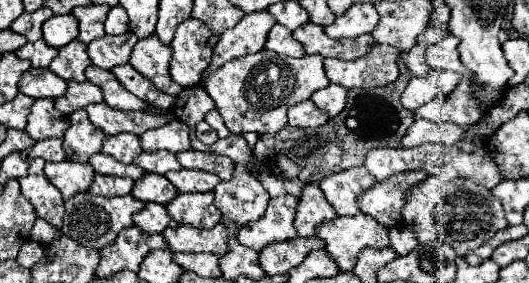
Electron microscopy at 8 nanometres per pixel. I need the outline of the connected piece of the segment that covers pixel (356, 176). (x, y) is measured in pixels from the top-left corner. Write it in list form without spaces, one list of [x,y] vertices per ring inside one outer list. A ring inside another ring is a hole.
[[[364,166],[336,172],[318,182],[320,190],[326,194],[326,200],[338,216],[356,216],[360,212],[358,196],[372,184],[376,184],[376,180]]]

